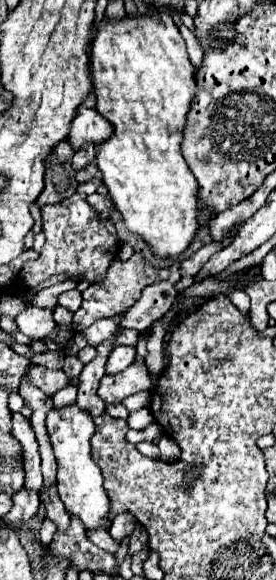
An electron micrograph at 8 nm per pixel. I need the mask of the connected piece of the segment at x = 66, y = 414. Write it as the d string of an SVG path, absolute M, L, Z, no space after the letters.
M71 404L61 410L49 410L47 430L49 430L49 438L51 438L55 458L59 464L57 490L59 490L59 498L63 500L67 512L71 516L77 516L85 524L87 532L95 528L109 528L111 518L107 516L111 512L111 502L107 500L107 492L103 488L101 470L93 462L93 456L91 456L91 436L95 434L93 420L89 418L87 412Z

